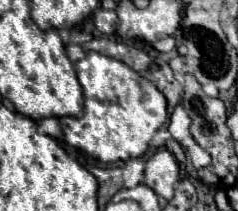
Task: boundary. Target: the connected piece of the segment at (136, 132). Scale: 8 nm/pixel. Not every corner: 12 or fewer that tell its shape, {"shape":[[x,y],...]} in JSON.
{"shape":[[99,52],[75,64],[83,114],[67,144],[103,162],[145,156],[167,98]]}

